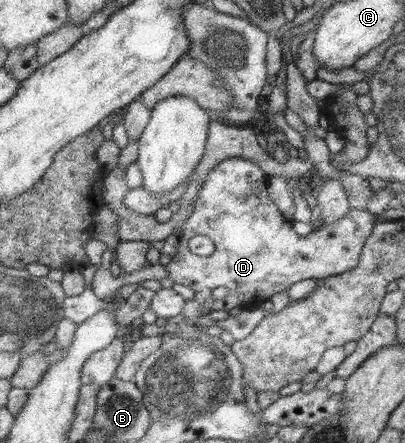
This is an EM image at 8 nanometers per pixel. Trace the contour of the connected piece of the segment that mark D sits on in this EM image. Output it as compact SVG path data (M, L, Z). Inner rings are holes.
M241 157L223 159L206 174L205 181L200 187L197 199L195 199L192 213L188 219L184 221L184 225L181 227L182 231L179 236L178 249L174 256L171 257L170 261L164 265L166 272L168 272L168 279L171 279L173 283L186 285L186 287L194 290L194 296L191 299L186 300L182 306L181 312L182 317L184 318L182 325L187 324L188 326L196 327L196 319L201 316L200 312L203 307L207 307L209 311L218 311L221 309L224 311L234 312L242 307L255 305L267 306L268 298L271 295L274 295L274 293L278 293L279 291L287 290L288 287L290 287L291 284L296 283L296 281L302 281L302 279L328 278L330 275L342 274L350 269L354 270L354 267L358 264L360 250L362 250L362 246L364 246L364 242L366 242L366 238L370 236L372 226L374 226L374 218L372 214L368 213L366 210L361 211L348 209L348 212L342 216L342 218L338 219L338 222L334 222L330 225L317 225L311 233L306 235L306 237L300 237L300 235L296 235L296 233L292 230L292 221L288 221L288 219L280 215L278 209L274 206L274 203L272 203L266 195L267 179L268 175L266 175L255 163L248 161L247 159L242 159ZM196 235L208 237L208 239L212 241L212 245L214 245L214 252L212 252L212 255L209 257L198 257L188 251L188 239L190 239L190 237L195 237Z

